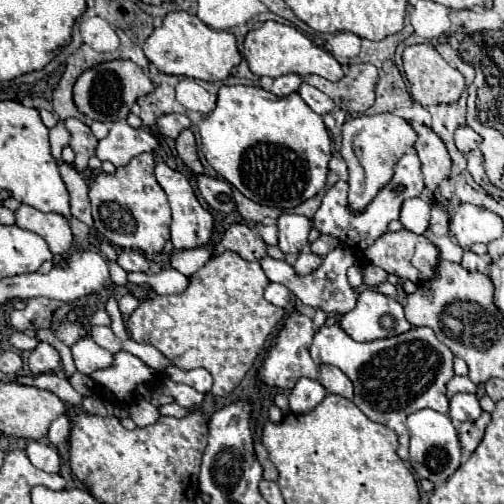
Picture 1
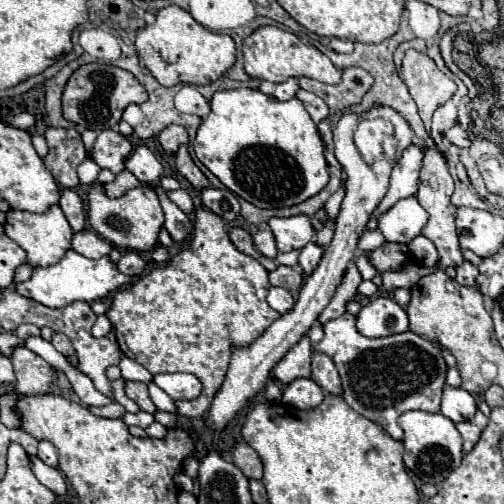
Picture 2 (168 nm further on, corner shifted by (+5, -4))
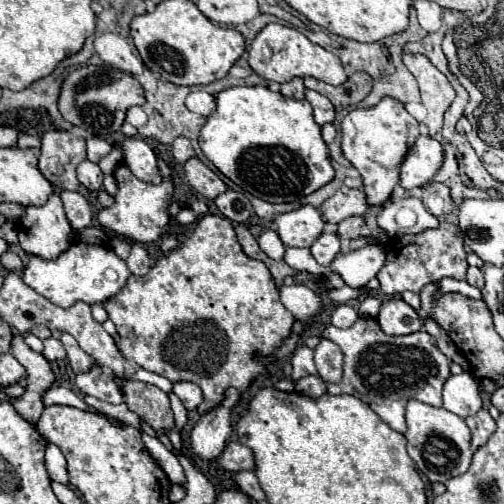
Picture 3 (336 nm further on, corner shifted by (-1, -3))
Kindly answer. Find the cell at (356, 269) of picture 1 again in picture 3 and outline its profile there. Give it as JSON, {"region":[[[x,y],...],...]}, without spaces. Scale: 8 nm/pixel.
{"region":[[[340,304],[340,306],[332,312],[332,324],[338,326],[338,328],[348,328],[348,326],[352,326],[352,324],[356,322],[356,318],[358,318],[356,310],[354,310],[352,306],[348,306],[348,304]]]}

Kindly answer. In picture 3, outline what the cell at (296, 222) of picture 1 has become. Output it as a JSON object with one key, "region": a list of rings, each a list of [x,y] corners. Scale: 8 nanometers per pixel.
{"region":[[[302,206],[294,212],[280,214],[276,220],[276,232],[284,246],[308,248],[322,234],[324,220],[314,206]]]}

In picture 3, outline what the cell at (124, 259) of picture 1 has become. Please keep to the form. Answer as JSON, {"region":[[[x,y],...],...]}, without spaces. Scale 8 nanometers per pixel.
{"region":[[[132,244],[132,252],[126,258],[126,266],[132,274],[148,274],[148,270],[150,270],[148,252],[140,244]]]}

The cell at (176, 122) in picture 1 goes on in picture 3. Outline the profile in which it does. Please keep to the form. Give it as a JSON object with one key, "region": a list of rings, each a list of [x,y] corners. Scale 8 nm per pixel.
{"region":[[[178,136],[174,142],[172,142],[172,156],[176,158],[176,162],[186,162],[188,158],[194,156],[194,150],[192,150],[192,144],[186,136]]]}

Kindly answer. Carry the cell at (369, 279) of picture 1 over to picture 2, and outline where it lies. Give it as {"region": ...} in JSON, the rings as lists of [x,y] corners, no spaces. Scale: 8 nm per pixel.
{"region":[[[368,253],[358,255],[358,257],[354,259],[354,265],[358,267],[358,271],[360,271],[362,279],[372,279],[372,277],[378,273],[378,271],[374,269],[374,265],[372,265],[372,261],[370,261],[370,255],[368,255]]]}

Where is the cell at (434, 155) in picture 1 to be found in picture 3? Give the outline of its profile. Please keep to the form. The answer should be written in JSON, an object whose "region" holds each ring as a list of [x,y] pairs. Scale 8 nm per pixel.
{"region":[[[442,182],[428,184],[422,188],[422,202],[426,210],[440,220],[440,226],[434,230],[424,230],[422,234],[398,238],[394,242],[396,250],[388,250],[386,264],[376,276],[380,280],[380,290],[386,296],[394,296],[404,290],[420,292],[424,284],[438,282],[444,276],[452,276],[460,280],[466,278],[466,268],[468,268],[466,250],[464,250],[460,226],[458,226],[458,206],[454,206],[454,200],[450,198],[450,188]]]}

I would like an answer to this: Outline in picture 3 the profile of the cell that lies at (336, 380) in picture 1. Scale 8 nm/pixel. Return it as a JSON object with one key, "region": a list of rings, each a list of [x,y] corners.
{"region":[[[324,340],[314,350],[314,362],[318,374],[324,382],[340,382],[342,380],[342,352],[334,342]]]}

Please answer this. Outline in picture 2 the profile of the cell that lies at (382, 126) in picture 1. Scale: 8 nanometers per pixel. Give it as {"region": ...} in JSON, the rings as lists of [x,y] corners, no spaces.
{"region":[[[346,113],[338,121],[338,125],[334,127],[334,143],[336,143],[336,159],[340,161],[342,169],[348,175],[346,197],[342,201],[342,209],[340,209],[340,215],[336,219],[334,239],[326,247],[316,271],[312,271],[308,275],[308,279],[304,281],[294,309],[284,313],[280,319],[276,319],[272,323],[272,327],[268,327],[264,331],[264,335],[260,335],[248,347],[232,347],[232,359],[230,361],[234,361],[234,363],[230,363],[226,379],[224,379],[220,391],[216,391],[216,395],[210,403],[210,409],[208,409],[206,425],[212,431],[222,431],[230,423],[230,419],[248,403],[248,399],[252,399],[266,385],[266,379],[268,379],[270,371],[274,369],[274,365],[318,321],[318,315],[330,303],[332,295],[336,293],[338,285],[342,283],[342,277],[344,277],[348,265],[354,259],[356,243],[358,243],[362,231],[366,229],[366,223],[368,223],[372,211],[378,207],[378,203],[382,201],[382,197],[388,191],[390,173],[392,173],[392,167],[394,167],[398,153],[400,153],[396,133],[394,133],[394,125],[390,119]]]}

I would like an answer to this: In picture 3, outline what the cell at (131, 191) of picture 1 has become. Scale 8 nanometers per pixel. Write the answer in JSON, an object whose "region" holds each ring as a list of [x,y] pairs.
{"region":[[[122,164],[118,166],[118,170],[114,172],[114,178],[118,182],[118,192],[114,196],[114,204],[110,208],[102,208],[98,212],[98,222],[116,232],[118,236],[124,236],[132,242],[140,242],[140,244],[150,244],[160,240],[164,226],[170,220],[170,212],[168,206],[172,202],[172,182],[170,178],[164,178],[160,184],[146,184],[138,178],[134,178],[134,174],[130,174],[128,166]]]}

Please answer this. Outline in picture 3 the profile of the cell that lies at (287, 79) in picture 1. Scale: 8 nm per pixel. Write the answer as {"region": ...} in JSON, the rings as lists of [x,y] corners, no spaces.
{"region":[[[294,78],[294,80],[290,80],[290,82],[286,82],[286,84],[282,84],[282,96],[286,96],[286,98],[296,98],[296,100],[302,100],[304,98],[304,92],[306,92],[306,88],[304,88],[304,82],[302,82],[302,78]]]}

